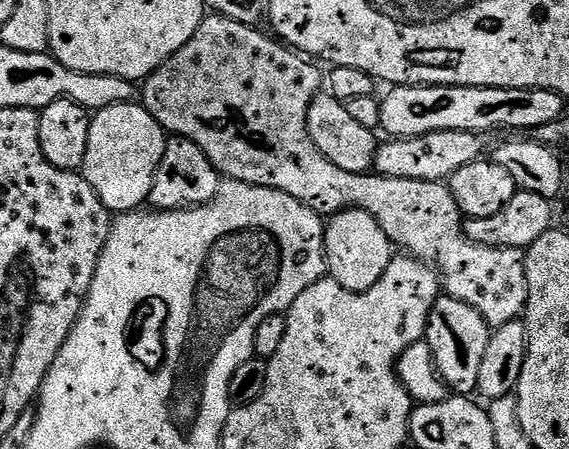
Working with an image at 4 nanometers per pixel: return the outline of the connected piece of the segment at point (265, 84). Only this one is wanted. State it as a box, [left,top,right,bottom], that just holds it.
[142,16,529,327]

